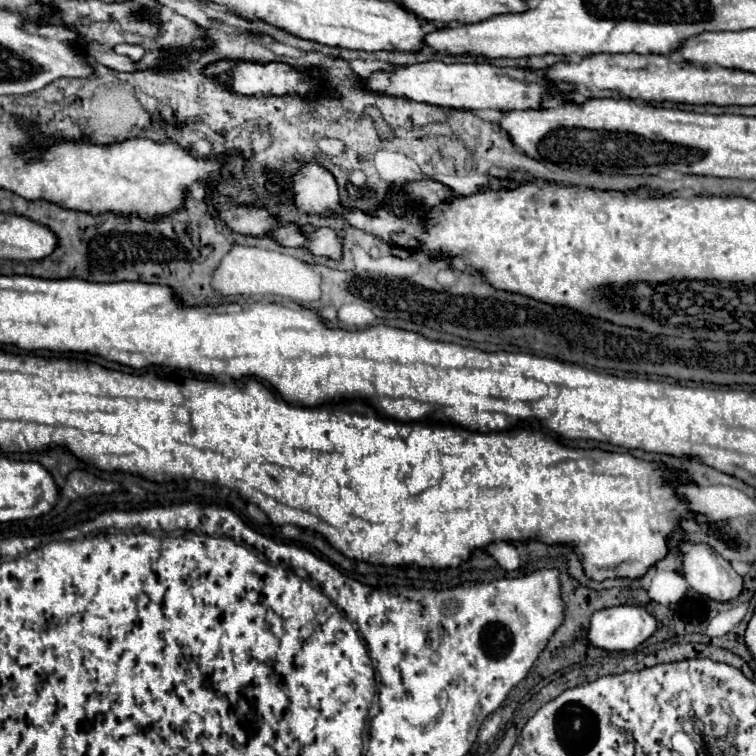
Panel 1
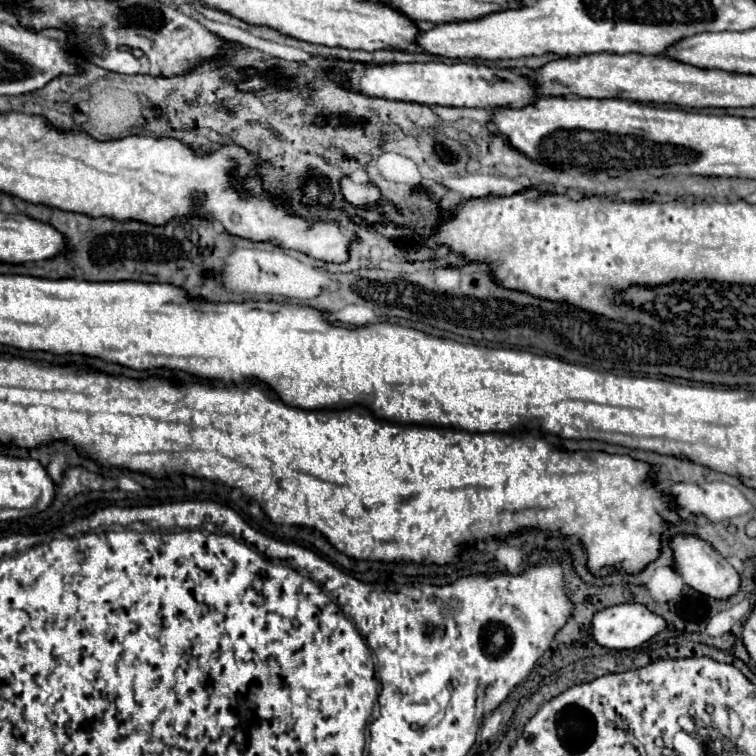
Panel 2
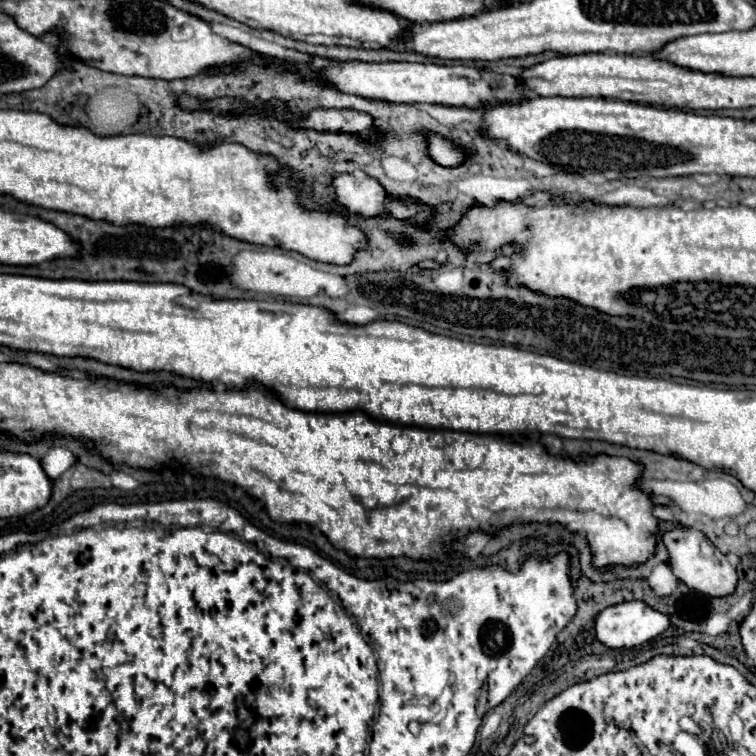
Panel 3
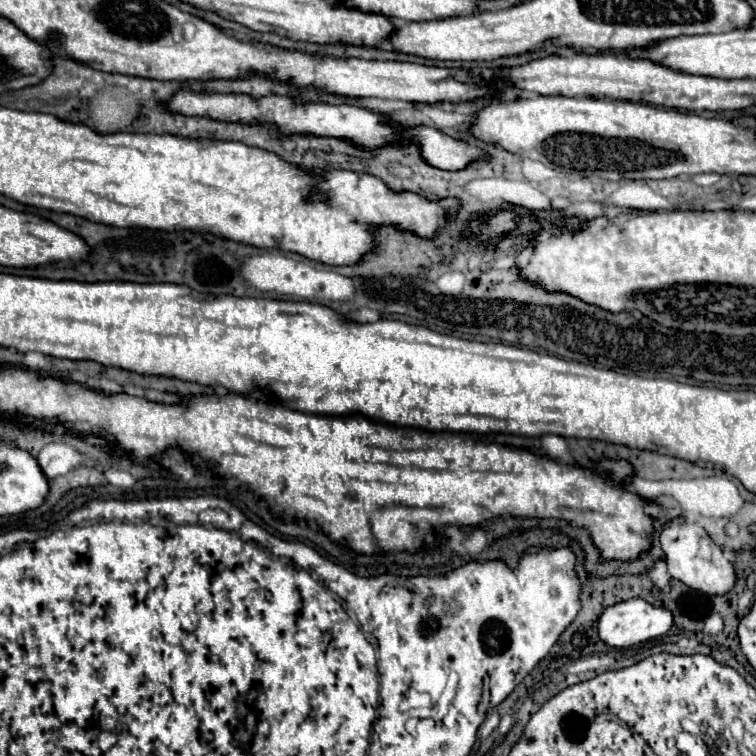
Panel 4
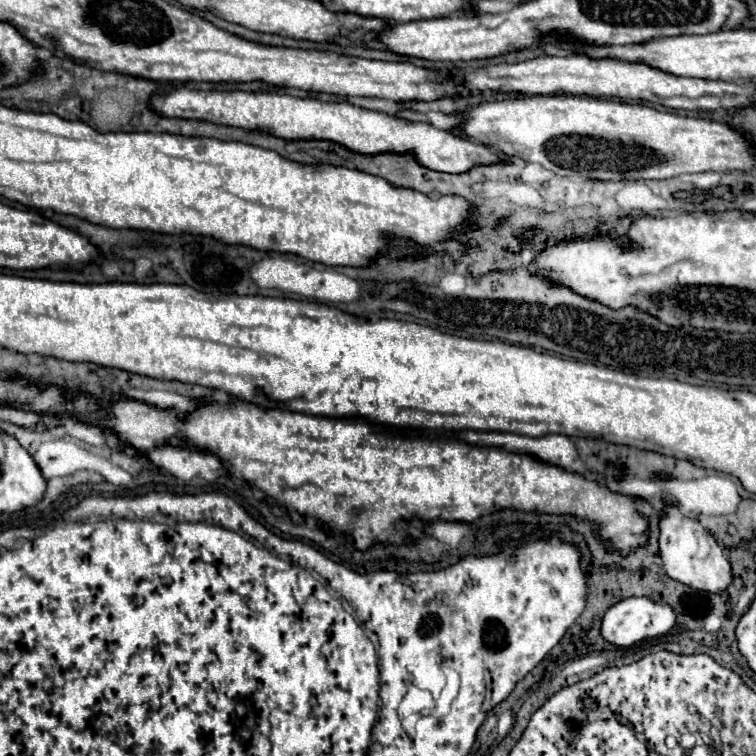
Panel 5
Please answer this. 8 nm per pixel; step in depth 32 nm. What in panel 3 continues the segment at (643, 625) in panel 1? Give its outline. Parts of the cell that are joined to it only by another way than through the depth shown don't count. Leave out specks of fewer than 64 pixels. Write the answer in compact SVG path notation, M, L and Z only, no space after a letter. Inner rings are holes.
M622 602L596 616L596 638L608 648L636 648L662 634L670 622L644 602Z

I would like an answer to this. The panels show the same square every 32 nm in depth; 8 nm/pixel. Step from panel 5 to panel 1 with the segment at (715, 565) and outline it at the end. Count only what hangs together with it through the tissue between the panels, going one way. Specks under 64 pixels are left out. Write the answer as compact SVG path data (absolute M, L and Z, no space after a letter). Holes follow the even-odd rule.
M682 544L682 552L682 576L696 592L716 602L730 602L740 596L742 576L716 550L706 544Z

